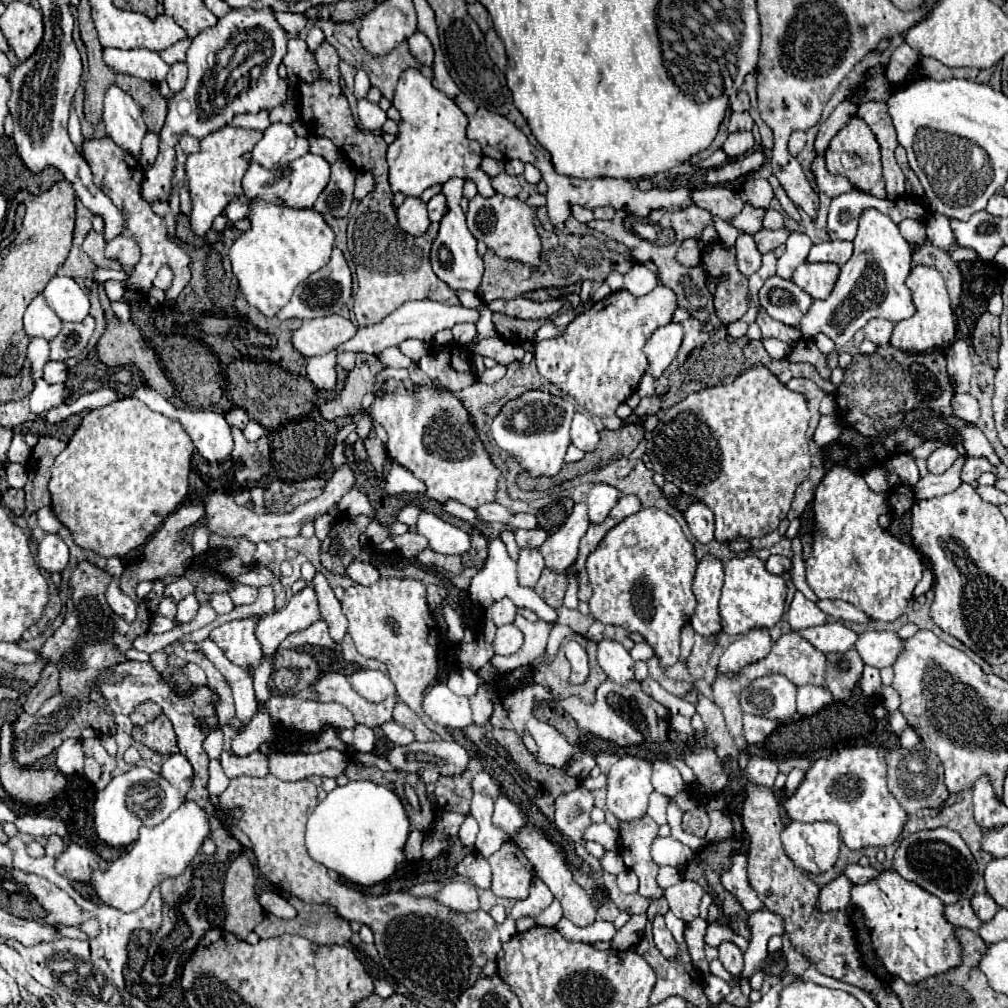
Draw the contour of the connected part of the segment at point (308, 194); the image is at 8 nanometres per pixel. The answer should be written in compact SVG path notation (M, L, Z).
M305 154L275 170L267 170L259 164L251 164L243 176L243 194L247 196L247 200L261 198L273 204L295 208L295 210L311 208L313 202L317 200L317 194L321 194L321 190L329 182L329 170L331 166L321 156L315 156L315 154Z

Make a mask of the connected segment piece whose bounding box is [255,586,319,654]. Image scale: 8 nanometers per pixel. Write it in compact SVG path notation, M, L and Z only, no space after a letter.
M305 586L293 594L287 606L279 612L265 614L257 624L257 638L263 644L263 654L275 654L277 646L293 632L301 632L319 620L317 594L313 586Z

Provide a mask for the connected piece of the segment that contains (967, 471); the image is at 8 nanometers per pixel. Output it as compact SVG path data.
M967 458L961 470L961 480L971 484L975 482L983 472L991 472L991 464L985 462L985 458Z

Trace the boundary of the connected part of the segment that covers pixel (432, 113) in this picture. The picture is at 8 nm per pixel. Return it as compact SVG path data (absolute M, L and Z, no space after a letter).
M417 68L405 70L399 82L399 92L395 92L391 104L401 114L399 134L387 148L389 184L393 194L401 192L403 196L419 196L429 186L443 184L449 178L473 180L483 198L495 194L491 178L481 170L483 152L479 142L465 136L467 116L451 98L433 88L429 78L425 78Z

